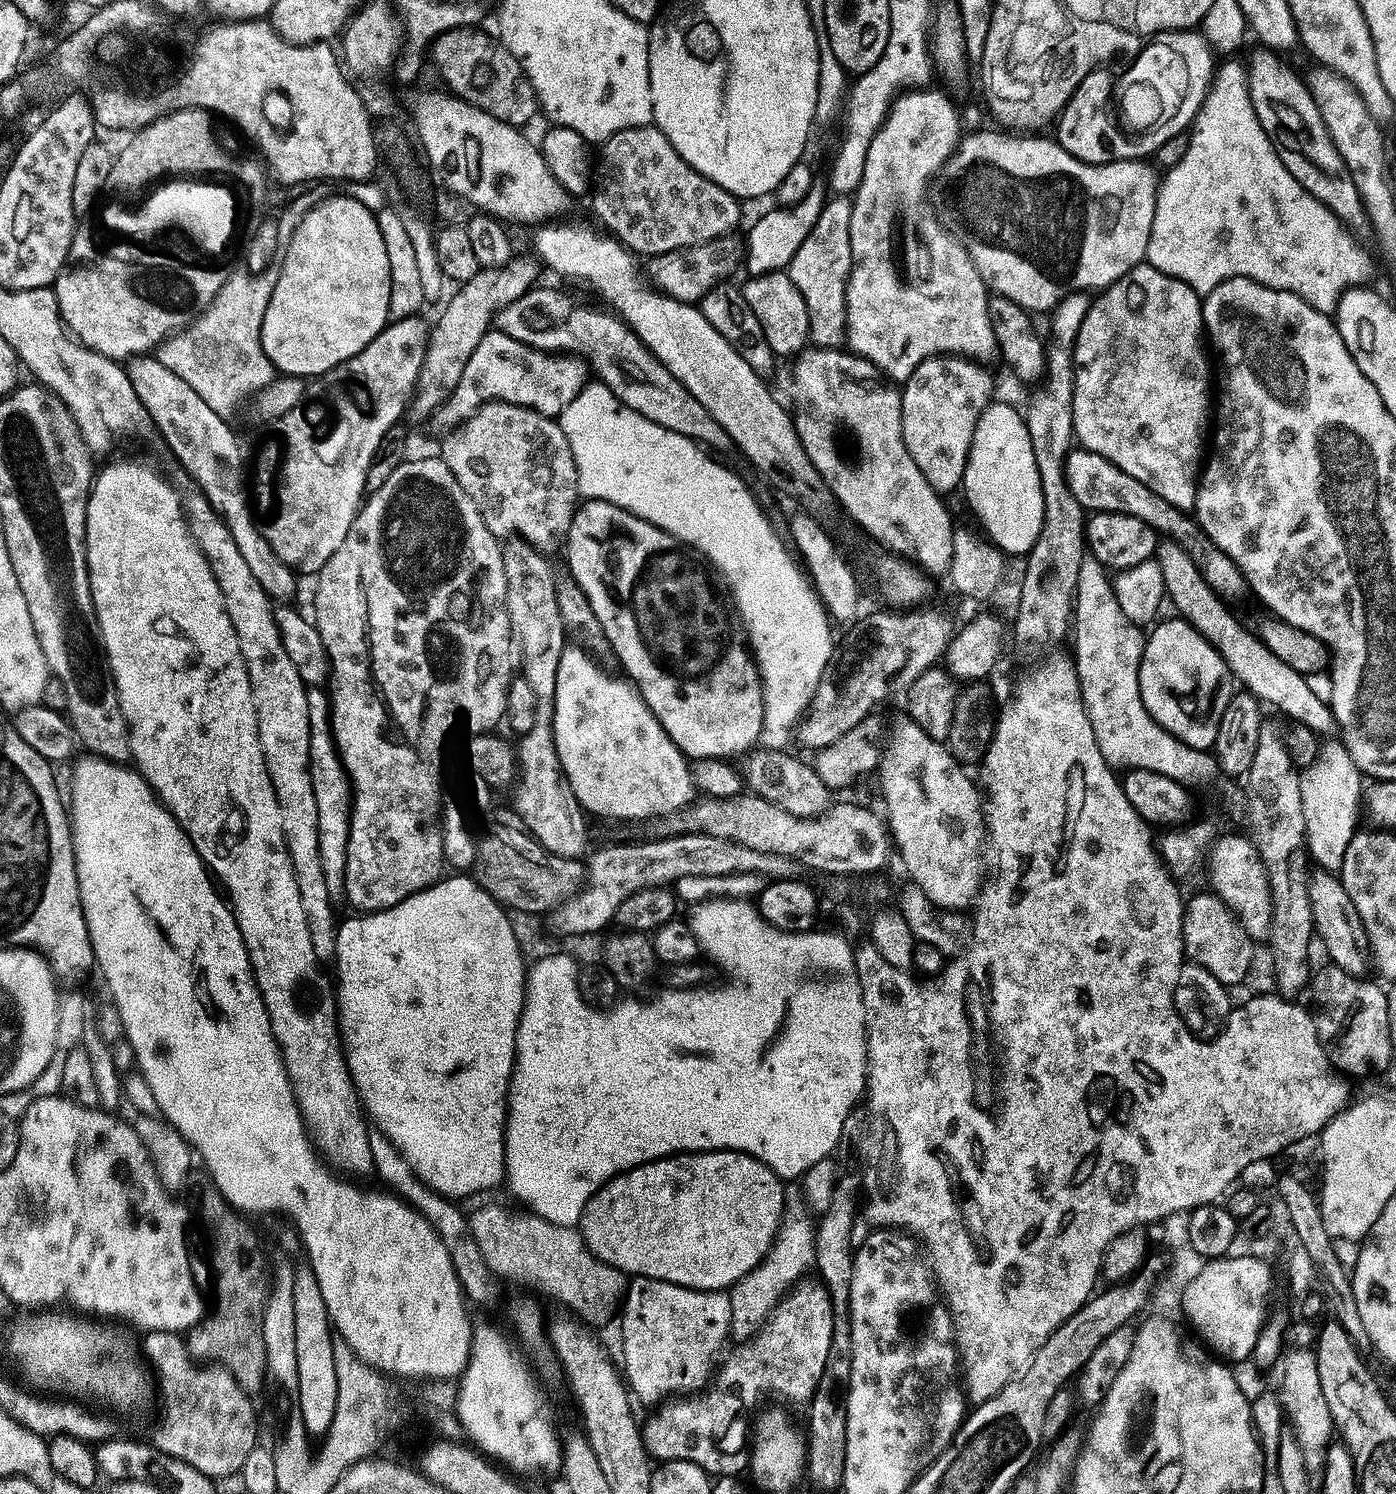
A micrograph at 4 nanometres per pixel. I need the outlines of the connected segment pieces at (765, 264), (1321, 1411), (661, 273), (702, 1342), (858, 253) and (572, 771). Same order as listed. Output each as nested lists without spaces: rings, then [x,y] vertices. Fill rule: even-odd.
[[[820,182],[815,183],[806,198],[792,208],[777,208],[764,215],[754,226],[746,244],[745,267],[751,277],[762,276],[772,272],[785,271],[793,262],[798,250],[806,242],[812,230],[816,228],[822,212],[830,198],[829,189]]]
[[[1291,1350],[1282,1362],[1282,1390],[1279,1397],[1284,1404],[1285,1413],[1294,1420],[1294,1435],[1302,1446],[1306,1457],[1307,1470],[1313,1476],[1321,1475],[1328,1464],[1328,1452],[1334,1442],[1336,1431],[1326,1394],[1323,1393],[1322,1380],[1319,1377],[1318,1362],[1315,1351]]]
[[[732,238],[710,241],[693,248],[674,250],[661,256],[653,256],[647,261],[646,276],[653,288],[664,295],[681,300],[684,304],[699,305],[708,292],[727,281],[742,264],[742,248]]]
[[[635,1277],[629,1283],[629,1289],[624,1299],[620,1325],[622,1324],[622,1348],[624,1350],[624,1368],[622,1364],[622,1370],[625,1381],[631,1393],[635,1396],[637,1403],[639,1404],[640,1402],[646,1406],[650,1406],[649,1408],[656,1408],[669,1401],[672,1397],[675,1397],[672,1396],[674,1394],[678,1394],[677,1396],[690,1396],[705,1391],[713,1379],[716,1370],[716,1365],[714,1366],[714,1364],[717,1362],[728,1338],[729,1340],[731,1339],[732,1322],[733,1302],[728,1292],[694,1291],[686,1287],[674,1286],[672,1283],[658,1282],[656,1279]]]
[[[912,90],[910,94],[903,93],[893,104],[888,119],[885,120],[883,127],[874,142],[871,143],[870,154],[866,162],[864,177],[860,187],[855,189],[854,203],[852,205],[852,221],[850,222],[850,246],[853,248],[853,258],[855,264],[852,267],[852,274],[848,279],[848,322],[847,322],[847,347],[850,346],[860,356],[865,356],[868,360],[873,360],[886,375],[897,385],[903,386],[922,366],[922,362],[932,360],[936,356],[962,356],[977,362],[989,362],[988,360],[997,359],[998,349],[994,338],[994,325],[992,318],[988,314],[988,302],[990,299],[990,289],[985,284],[984,279],[978,274],[974,262],[970,258],[967,248],[959,239],[956,240],[940,225],[940,220],[936,217],[936,208],[928,201],[928,187],[932,184],[932,179],[936,175],[945,171],[946,165],[956,152],[956,147],[960,145],[962,131],[960,132],[960,112],[952,105],[952,100],[947,91]]]
[[[576,652],[573,656],[565,654],[561,658],[553,730],[566,784],[576,793],[588,814],[597,812],[612,820],[636,820],[639,816],[671,813],[675,803],[683,805],[683,800],[694,792],[689,761],[648,709],[643,695],[631,683],[621,680],[607,676],[584,652]]]

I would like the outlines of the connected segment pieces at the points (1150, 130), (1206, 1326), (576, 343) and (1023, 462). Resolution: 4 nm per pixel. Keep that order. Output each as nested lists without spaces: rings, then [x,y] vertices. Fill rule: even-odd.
[[[1196,30],[1169,32],[1161,35],[1158,42],[1149,44],[1152,45],[1133,62],[1132,69],[1122,73],[1117,80],[1103,76],[1103,71],[1093,72],[1086,78],[1086,82],[1082,82],[1082,86],[1078,86],[1074,98],[1060,113],[1058,143],[1070,154],[1074,154],[1074,158],[1088,164],[1143,161],[1155,157],[1159,148],[1166,145],[1170,138],[1187,133],[1195,125],[1218,69],[1212,45],[1205,35]]]
[[[1258,1257],[1214,1260],[1186,1287],[1183,1319],[1192,1323],[1195,1335],[1221,1361],[1253,1359],[1255,1344],[1270,1315],[1268,1299],[1272,1296],[1272,1272],[1268,1267]]]
[[[538,286],[497,312],[492,326],[495,331],[540,352],[575,355],[584,359],[595,377],[614,393],[623,407],[662,426],[671,435],[682,436],[711,451],[732,450],[732,439],[713,415],[678,382],[670,370],[666,370],[623,320],[604,311],[584,306],[572,308],[571,298],[564,293]]]
[[[993,402],[982,413],[978,430],[974,434],[972,453],[964,471],[962,492],[968,495],[969,506],[976,511],[981,526],[988,531],[987,539],[1000,552],[1012,558],[1013,556],[1024,558],[1031,553],[1044,525],[1044,495],[1042,494],[1042,478],[1038,470],[1038,458],[1032,445],[1028,423],[1024,421],[1021,409]]]

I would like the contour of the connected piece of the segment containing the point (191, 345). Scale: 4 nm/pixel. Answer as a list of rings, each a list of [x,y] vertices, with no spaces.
[[[240,270],[237,276],[229,275],[212,305],[189,328],[161,344],[158,349],[162,365],[178,374],[215,414],[232,418],[248,399],[251,401],[258,397],[278,379],[276,368],[270,362],[270,358],[266,358],[262,346],[262,322],[266,322],[266,310],[270,310],[270,298],[274,298],[279,277],[279,271],[271,270],[260,276],[249,275],[244,270]]]

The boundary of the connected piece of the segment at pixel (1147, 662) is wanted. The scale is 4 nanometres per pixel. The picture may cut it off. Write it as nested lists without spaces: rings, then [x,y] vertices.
[[[1183,618],[1175,619],[1165,624],[1157,623],[1147,637],[1140,667],[1142,702],[1154,722],[1158,722],[1158,726],[1165,728],[1171,736],[1199,752],[1212,752],[1218,742],[1218,730],[1222,726],[1226,706],[1230,706],[1234,695],[1234,677],[1222,654],[1218,654],[1218,650],[1214,650],[1214,646],[1202,638],[1197,628],[1187,624]]]

